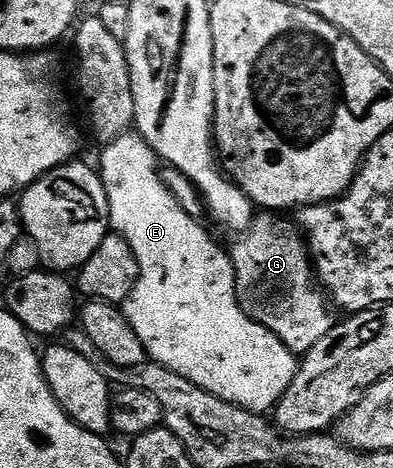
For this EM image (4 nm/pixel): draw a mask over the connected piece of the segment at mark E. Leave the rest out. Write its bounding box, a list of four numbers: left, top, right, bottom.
[99,134,298,413]

